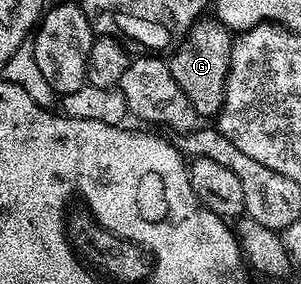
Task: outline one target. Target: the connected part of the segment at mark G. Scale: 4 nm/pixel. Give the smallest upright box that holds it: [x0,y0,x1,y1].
[169,18,233,118]

